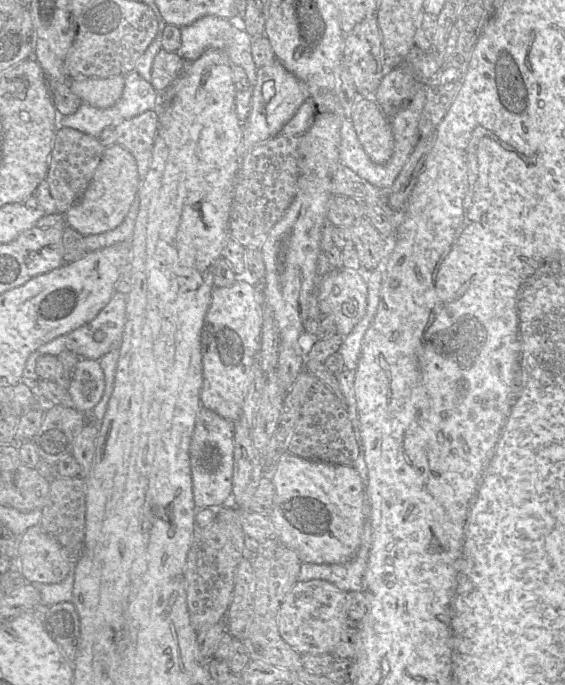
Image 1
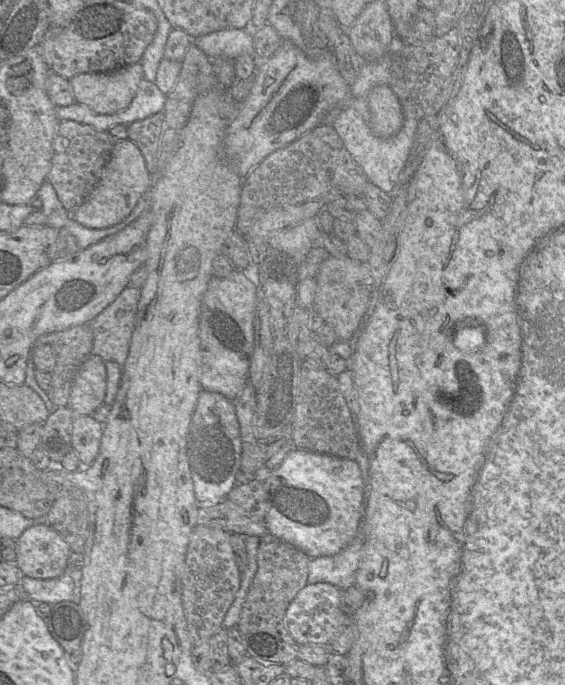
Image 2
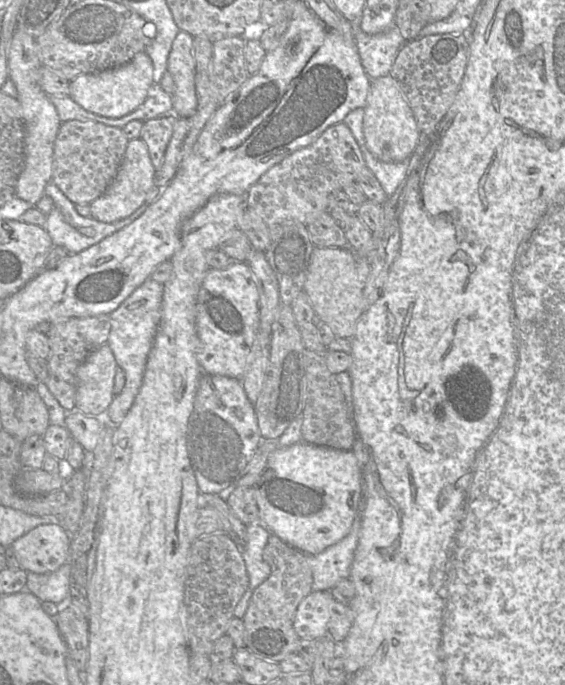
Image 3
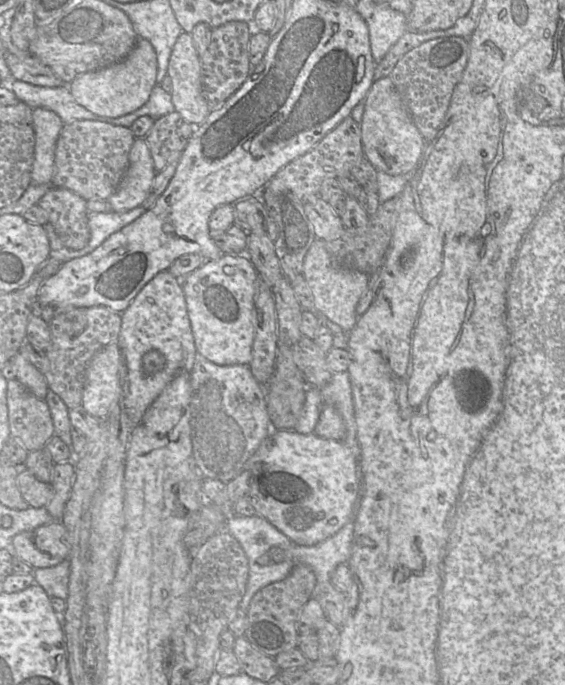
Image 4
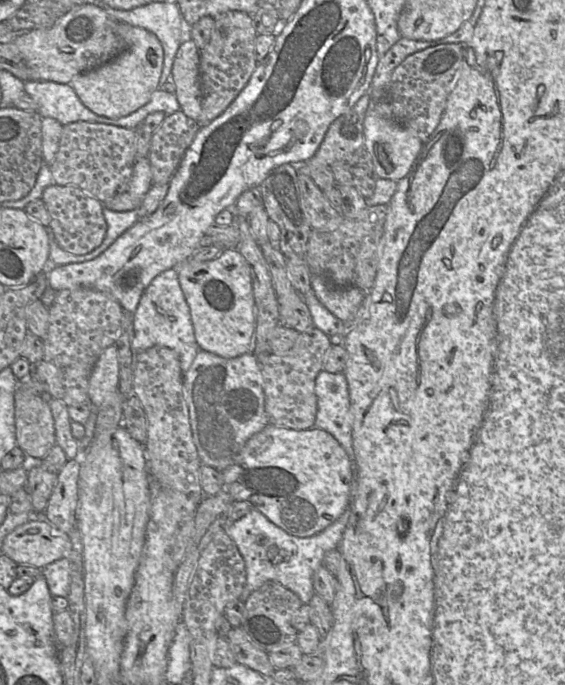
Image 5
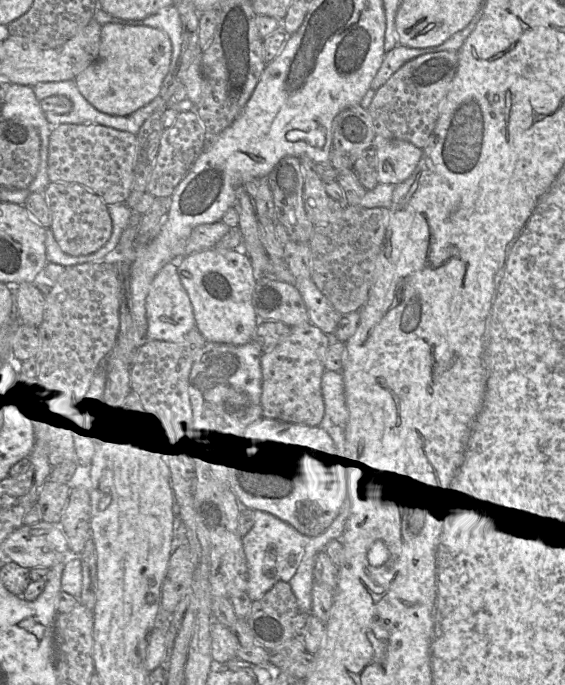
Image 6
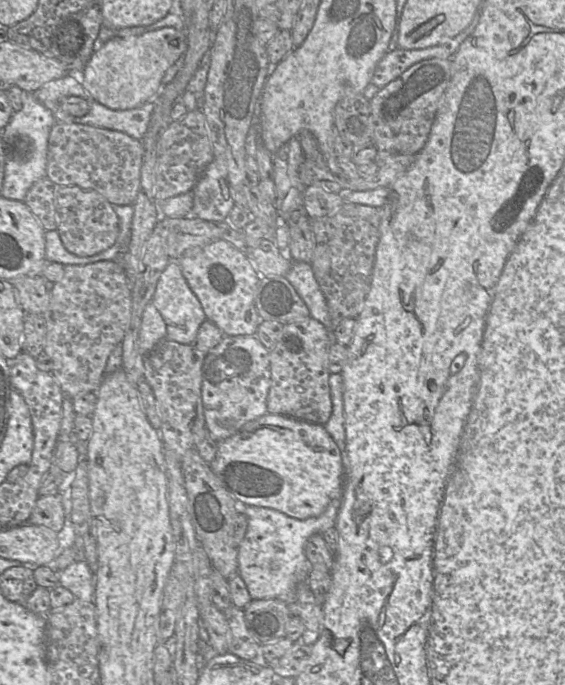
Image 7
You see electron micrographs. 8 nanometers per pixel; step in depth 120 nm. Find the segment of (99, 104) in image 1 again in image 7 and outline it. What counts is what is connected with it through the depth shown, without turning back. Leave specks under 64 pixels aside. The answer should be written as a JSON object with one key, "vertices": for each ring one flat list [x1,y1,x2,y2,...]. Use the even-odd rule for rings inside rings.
{"vertices":[[164,27,140,35,112,37,92,54,78,81,91,97,112,110,128,110,149,100,161,91,166,71,187,50,185,31]]}

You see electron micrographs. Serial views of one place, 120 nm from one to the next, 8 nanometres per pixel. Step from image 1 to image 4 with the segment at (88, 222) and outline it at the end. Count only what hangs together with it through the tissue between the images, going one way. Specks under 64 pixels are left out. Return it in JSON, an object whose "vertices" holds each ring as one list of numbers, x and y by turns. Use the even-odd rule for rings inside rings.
{"vertices":[[136,138,129,154,128,168,116,191,108,198,114,212,126,212,142,205,156,176,145,138]]}

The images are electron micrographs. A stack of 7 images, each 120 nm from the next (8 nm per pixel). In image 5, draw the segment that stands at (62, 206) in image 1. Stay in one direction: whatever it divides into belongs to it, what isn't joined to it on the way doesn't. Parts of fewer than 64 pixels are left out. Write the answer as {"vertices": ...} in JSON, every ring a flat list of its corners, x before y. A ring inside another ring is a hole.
{"vertices":[[73,122,63,126,50,170,55,184,77,186,104,204,127,192,135,163,135,150,135,129,95,122]]}

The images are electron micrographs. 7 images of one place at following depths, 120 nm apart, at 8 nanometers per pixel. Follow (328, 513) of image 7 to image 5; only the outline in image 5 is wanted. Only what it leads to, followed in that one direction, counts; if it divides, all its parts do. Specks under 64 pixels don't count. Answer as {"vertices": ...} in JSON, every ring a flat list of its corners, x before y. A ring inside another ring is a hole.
{"vertices":[[251,509,243,518,229,523,226,533,236,544,246,568,246,583,240,599,246,602,249,596,268,581,277,581,299,596,304,605,309,605,315,594,313,576,322,566,324,555,339,548,348,527,350,509,318,534,299,538,288,534,272,523,261,512]]}

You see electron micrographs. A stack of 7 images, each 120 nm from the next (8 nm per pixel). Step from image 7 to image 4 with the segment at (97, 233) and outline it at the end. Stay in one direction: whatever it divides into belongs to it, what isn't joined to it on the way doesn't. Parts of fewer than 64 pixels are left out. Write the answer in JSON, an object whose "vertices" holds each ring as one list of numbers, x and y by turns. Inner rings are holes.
{"vertices":[[52,187,39,201,48,214,62,243,69,249,80,250,90,239,87,201,78,194,59,187]]}

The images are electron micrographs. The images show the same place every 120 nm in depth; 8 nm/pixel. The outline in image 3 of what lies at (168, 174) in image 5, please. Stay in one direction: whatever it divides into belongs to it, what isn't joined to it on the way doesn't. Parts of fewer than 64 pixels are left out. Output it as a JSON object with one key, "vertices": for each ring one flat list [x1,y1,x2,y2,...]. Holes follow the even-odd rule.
{"vertices":[[173,113,143,122,139,138,146,143,151,162,156,170,163,164,165,151,177,119,178,116]]}

